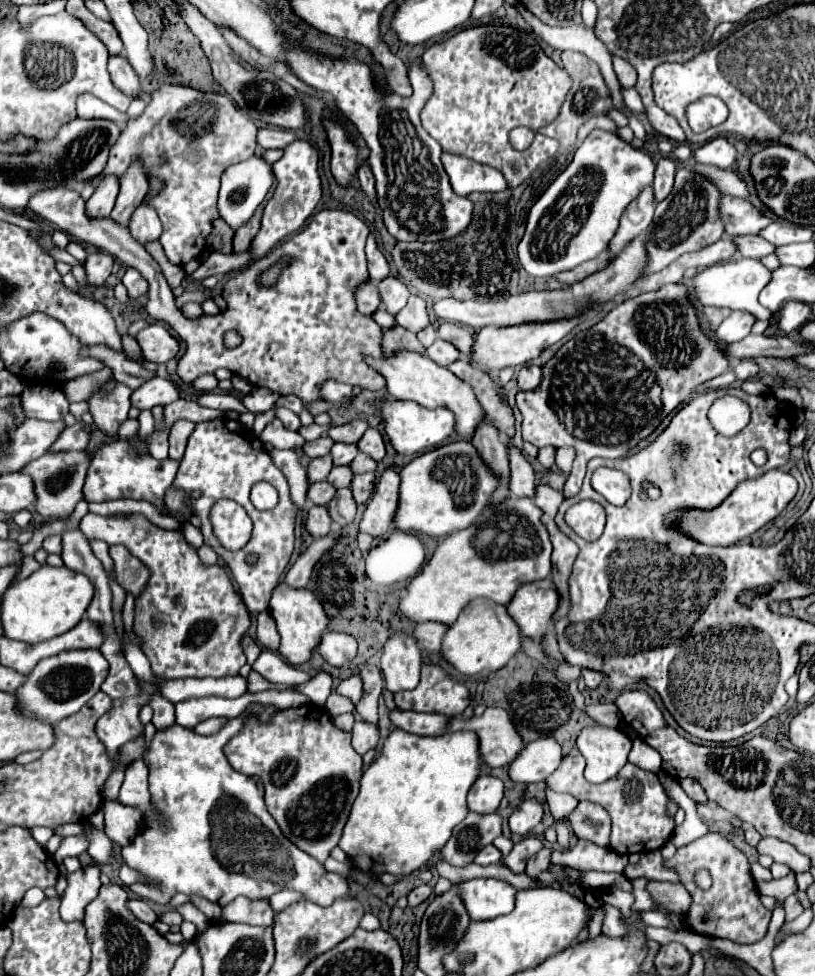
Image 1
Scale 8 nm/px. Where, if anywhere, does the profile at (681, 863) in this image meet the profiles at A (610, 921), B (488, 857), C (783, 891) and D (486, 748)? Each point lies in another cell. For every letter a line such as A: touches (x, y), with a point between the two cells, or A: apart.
A: apart
B: apart
C: touches (756, 889)
D: apart

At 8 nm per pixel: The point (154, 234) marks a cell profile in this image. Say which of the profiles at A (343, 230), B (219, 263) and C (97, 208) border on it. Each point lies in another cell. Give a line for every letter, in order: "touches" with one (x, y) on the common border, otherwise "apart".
A: touches (133, 237)
B: apart
C: apart

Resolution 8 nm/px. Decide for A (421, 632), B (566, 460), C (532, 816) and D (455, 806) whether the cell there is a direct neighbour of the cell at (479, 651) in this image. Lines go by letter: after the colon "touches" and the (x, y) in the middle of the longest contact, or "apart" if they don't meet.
A: touches (443, 639)
B: apart
C: apart
D: apart

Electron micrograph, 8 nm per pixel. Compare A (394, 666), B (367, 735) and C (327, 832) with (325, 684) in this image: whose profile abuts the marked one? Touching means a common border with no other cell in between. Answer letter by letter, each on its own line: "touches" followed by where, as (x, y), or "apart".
A: apart
B: apart
C: touches (317, 704)

